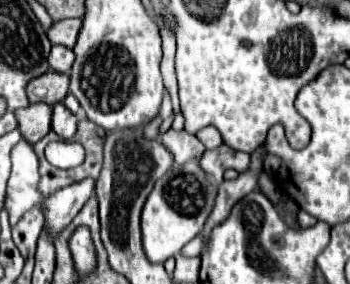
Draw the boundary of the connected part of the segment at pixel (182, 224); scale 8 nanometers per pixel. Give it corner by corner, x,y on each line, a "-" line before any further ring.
198,161
174,165
160,177
148,195
142,209
142,245
152,263
164,263
174,257
188,241
192,241
204,227
210,209
214,207
216,185
198,169

